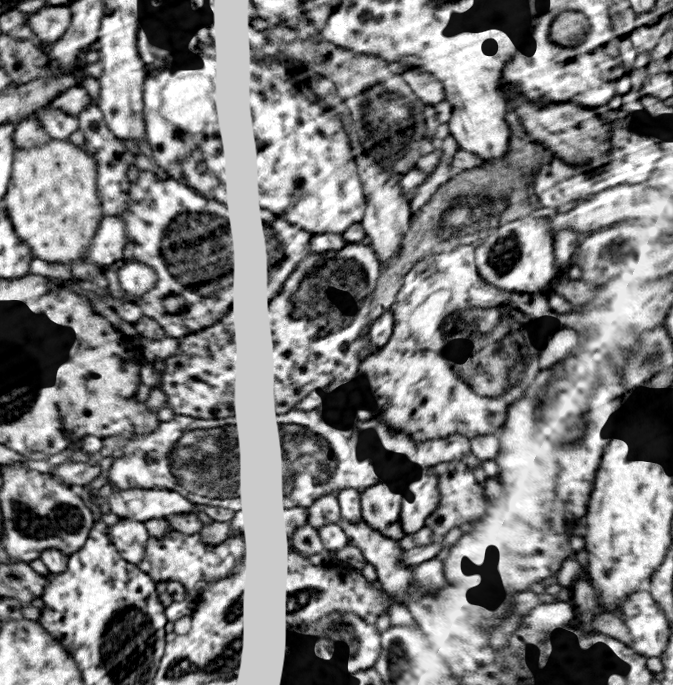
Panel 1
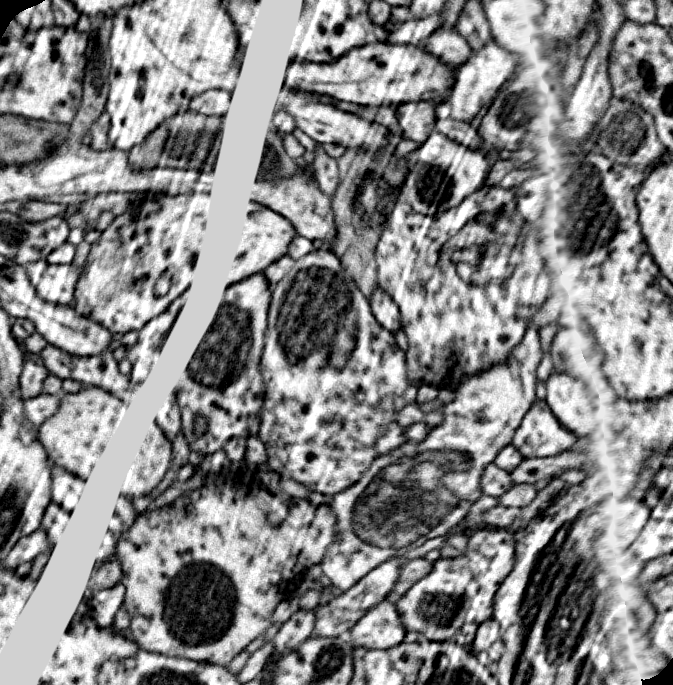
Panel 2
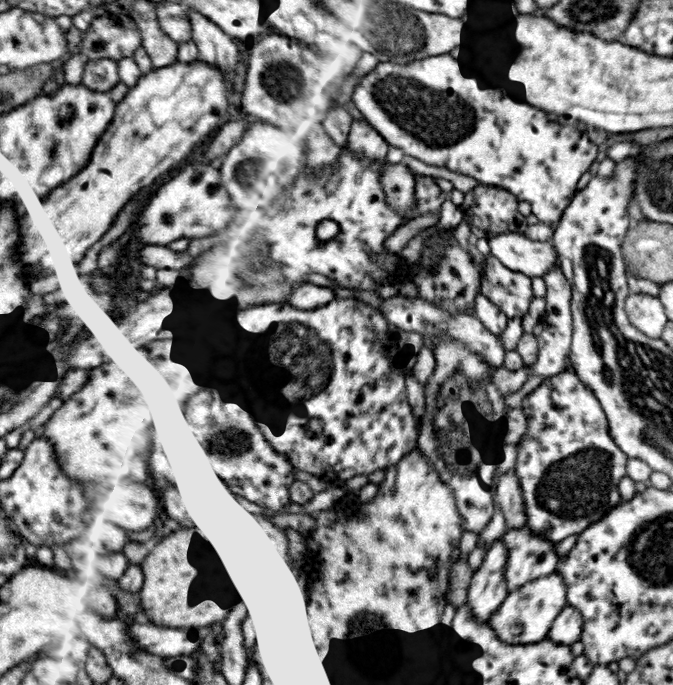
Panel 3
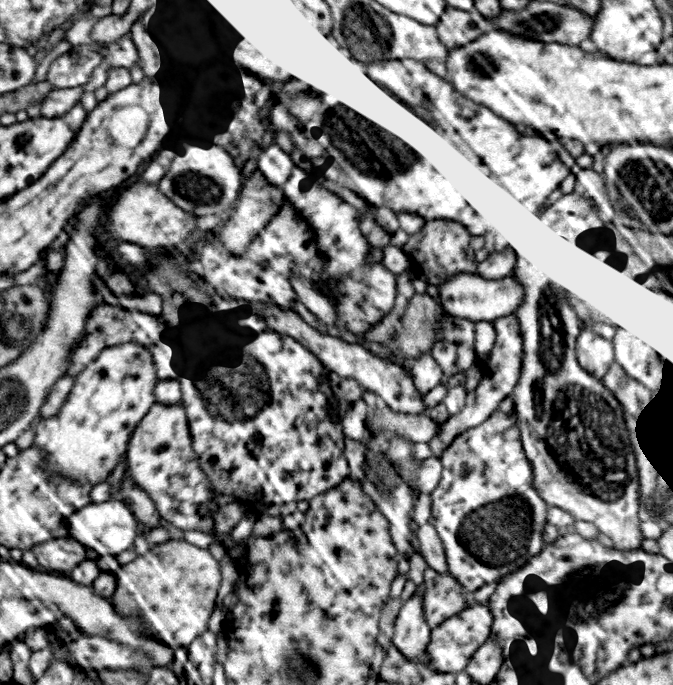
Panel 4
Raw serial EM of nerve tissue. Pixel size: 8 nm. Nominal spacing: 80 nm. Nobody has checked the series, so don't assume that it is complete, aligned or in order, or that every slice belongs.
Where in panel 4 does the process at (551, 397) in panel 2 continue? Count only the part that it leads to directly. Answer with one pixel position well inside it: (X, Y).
(466, 296)

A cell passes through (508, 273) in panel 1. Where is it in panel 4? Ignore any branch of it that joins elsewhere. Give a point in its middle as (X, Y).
(204, 178)

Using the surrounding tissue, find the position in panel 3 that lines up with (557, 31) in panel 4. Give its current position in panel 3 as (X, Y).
(589, 21)

